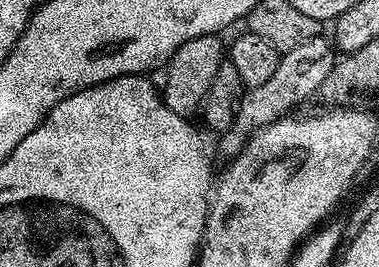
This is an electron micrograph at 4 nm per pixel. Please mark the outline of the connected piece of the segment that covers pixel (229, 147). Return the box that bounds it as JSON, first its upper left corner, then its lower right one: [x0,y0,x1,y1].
[218,37,336,157]

